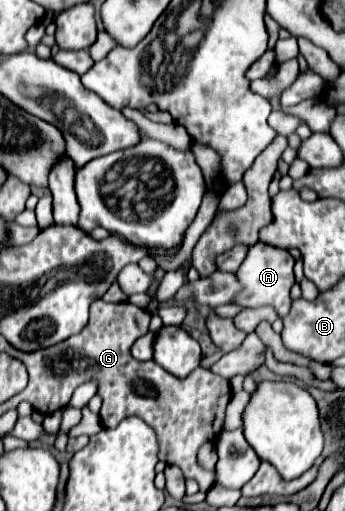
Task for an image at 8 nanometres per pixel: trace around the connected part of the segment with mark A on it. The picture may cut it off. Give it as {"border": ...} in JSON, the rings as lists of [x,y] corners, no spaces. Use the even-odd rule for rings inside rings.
{"border":[[[256,242],[250,246],[246,260],[238,268],[238,278],[244,284],[244,290],[234,298],[236,304],[246,308],[258,308],[258,306],[274,306],[282,318],[282,314],[288,314],[290,306],[290,288],[294,284],[294,258],[288,254],[288,250],[280,250],[262,242]]]}

